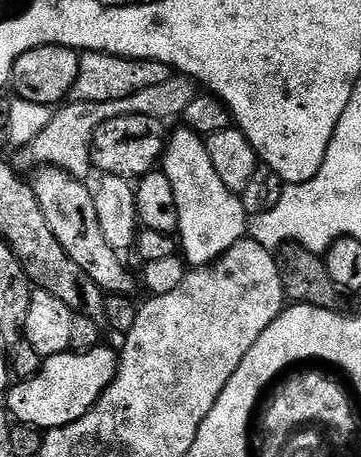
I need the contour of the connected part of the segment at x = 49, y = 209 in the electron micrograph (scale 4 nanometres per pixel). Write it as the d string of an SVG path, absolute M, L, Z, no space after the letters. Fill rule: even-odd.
M42 165L33 172L32 186L40 201L40 209L44 209L44 221L48 221L48 229L52 229L56 241L64 248L64 253L96 281L98 288L106 295L133 296L136 275L122 264L123 256L104 241L104 232L100 230L100 221L96 221L96 201L91 188L83 180L73 179L66 171L53 165Z

